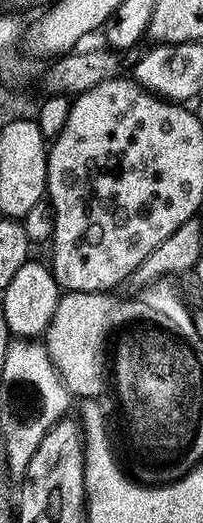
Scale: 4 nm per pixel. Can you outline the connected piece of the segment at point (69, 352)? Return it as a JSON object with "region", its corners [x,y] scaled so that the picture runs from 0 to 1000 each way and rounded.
{"region":[[[360,556],[305,560],[212,644],[222,677],[355,759],[483,763],[517,742],[527,639],[665,608],[660,577],[567,558]]]}

